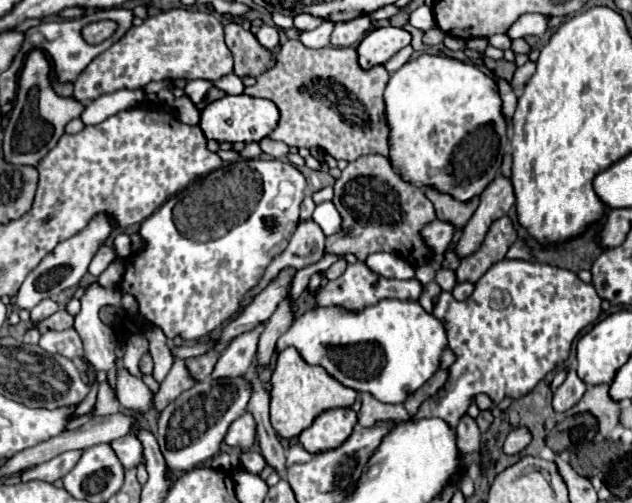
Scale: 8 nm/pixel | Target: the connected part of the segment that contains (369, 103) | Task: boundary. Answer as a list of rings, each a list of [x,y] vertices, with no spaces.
[[[298,40],[284,42],[274,60],[276,64],[262,72],[254,86],[244,88],[244,94],[268,98],[280,110],[280,122],[270,132],[272,140],[282,140],[296,148],[322,146],[336,160],[346,162],[366,154],[390,158],[390,126],[384,114],[384,86],[390,74],[384,66],[362,70],[352,46],[312,50]]]

